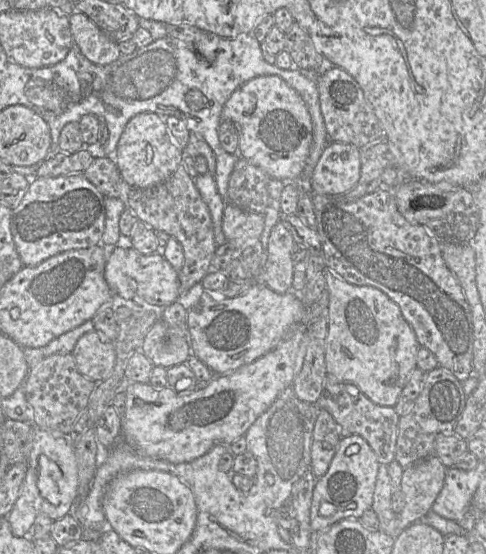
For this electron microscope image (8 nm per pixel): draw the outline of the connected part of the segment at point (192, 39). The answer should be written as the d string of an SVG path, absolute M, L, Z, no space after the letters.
M167 24L165 25L167 28L168 35L170 37L174 37L186 43L196 55L207 63L215 62L217 55L218 55L218 42L219 38L227 38L227 37L220 37L217 34L212 32L200 29L196 26L191 24Z

